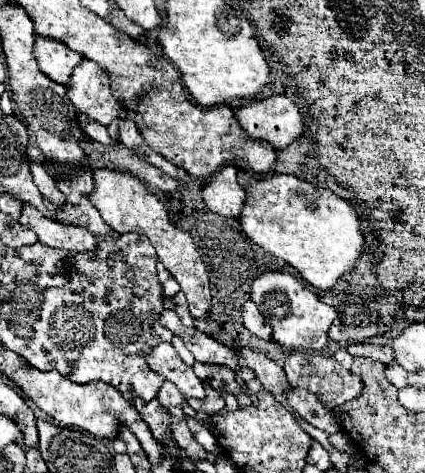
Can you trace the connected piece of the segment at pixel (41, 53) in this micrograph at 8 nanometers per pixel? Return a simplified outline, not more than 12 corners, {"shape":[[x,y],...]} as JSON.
{"shape":[[38,37],[38,67],[66,85],[82,55],[52,37]]}

